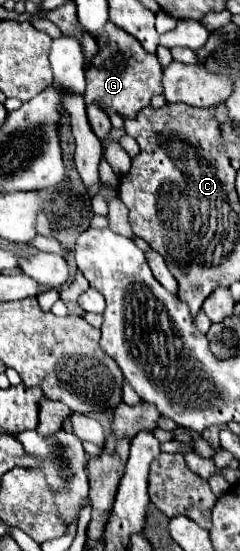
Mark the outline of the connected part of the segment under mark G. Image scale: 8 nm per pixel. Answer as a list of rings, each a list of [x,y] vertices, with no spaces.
[[[111,21],[105,25],[105,31],[97,37],[99,53],[93,57],[91,67],[85,69],[85,103],[97,103],[107,115],[117,113],[121,117],[135,119],[139,109],[151,103],[153,95],[161,93],[161,65],[155,55],[149,55],[137,39],[121,31]]]

